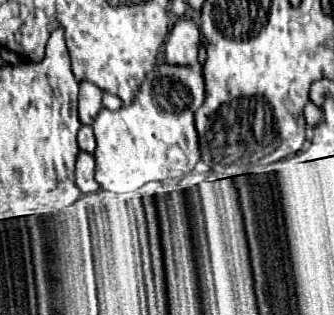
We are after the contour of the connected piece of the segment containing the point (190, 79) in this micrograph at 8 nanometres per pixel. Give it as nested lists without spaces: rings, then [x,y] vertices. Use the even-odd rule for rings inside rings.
[[[162,63],[152,69],[136,99],[118,111],[102,109],[94,121],[96,181],[114,193],[136,191],[150,181],[182,179],[200,161],[194,113],[206,99],[202,71],[184,65]]]

